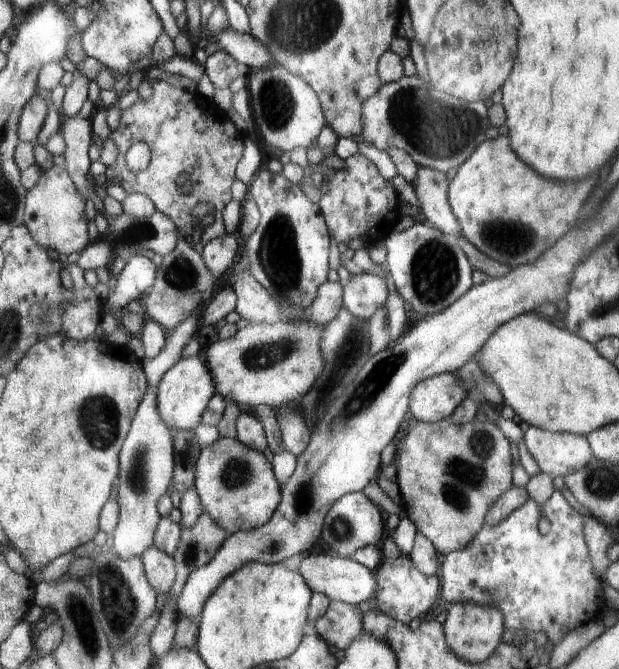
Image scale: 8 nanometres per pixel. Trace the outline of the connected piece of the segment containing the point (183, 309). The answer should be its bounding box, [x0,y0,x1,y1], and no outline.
[144,237,249,332]

